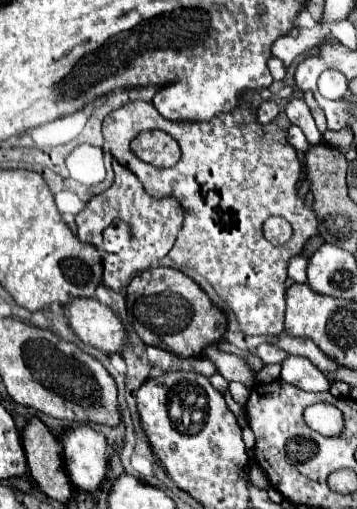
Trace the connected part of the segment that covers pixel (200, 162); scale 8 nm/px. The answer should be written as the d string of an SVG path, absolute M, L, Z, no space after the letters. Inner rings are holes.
M239 97L237 109L233 109L233 111L229 111L229 113L223 113L223 115L219 115L219 117L213 117L213 121L203 121L203 123L201 123L201 121L169 121L169 119L161 117L161 113L157 113L157 109L153 107L151 101L131 101L131 103L127 103L127 105L115 109L115 111L111 111L111 113L105 117L105 121L103 121L103 137L105 137L103 149L105 149L107 153L111 153L111 157L113 157L119 165L125 165L125 167L129 167L129 171L133 171L133 173L141 179L141 183L143 183L143 187L145 187L145 191L147 191L149 195L181 199L181 207L183 207L183 213L185 213L185 223L183 223L183 227L181 227L181 233L179 233L179 237L177 237L173 249L169 251L169 257L177 263L177 267L189 267L189 269L195 269L197 273L201 273L201 275L213 285L213 289L219 293L219 297L235 311L237 321L239 321L239 325L241 325L241 329L243 329L245 333L249 333L249 335L279 335L279 333L283 333L283 313L285 313L285 285L283 285L283 281L287 279L287 263L289 263L291 257L295 257L295 255L301 253L301 249L303 249L303 245L305 245L305 241L307 241L309 237L317 235L317 215L315 215L313 205L307 205L307 201L303 201L303 197L299 197L299 193L297 193L297 183L301 181L301 161L299 161L299 157L297 157L295 147L293 147L293 145L289 143L289 139L287 139L287 127L279 127L275 121L261 125L261 123L257 121L257 117L255 117L255 111L257 111L257 109L255 109L251 103L241 103L241 97ZM143 129L163 129L165 133L171 133L171 135L177 139L177 143L179 143L179 147L181 147L181 159L179 159L171 169L145 167L143 161L135 161L135 155L133 155L131 149L129 149L129 143L131 143L131 139L137 137ZM271 215L277 215L277 217L287 219L287 221L291 223L291 227L293 227L293 235L291 235L291 239L289 239L285 245L273 245L273 243L269 243L269 241L263 237L263 233L261 233L263 221L265 221L267 217L271 217Z

